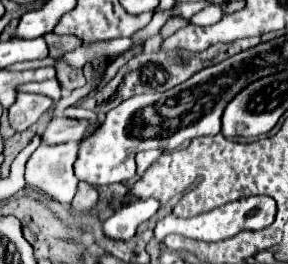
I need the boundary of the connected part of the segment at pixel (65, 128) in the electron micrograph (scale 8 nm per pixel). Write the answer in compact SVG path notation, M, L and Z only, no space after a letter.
M58 116L52 118L52 122L48 122L48 126L42 132L42 138L48 144L62 144L62 142L80 142L82 136L86 134L86 130L90 128L90 122L80 118L66 118L66 116Z

